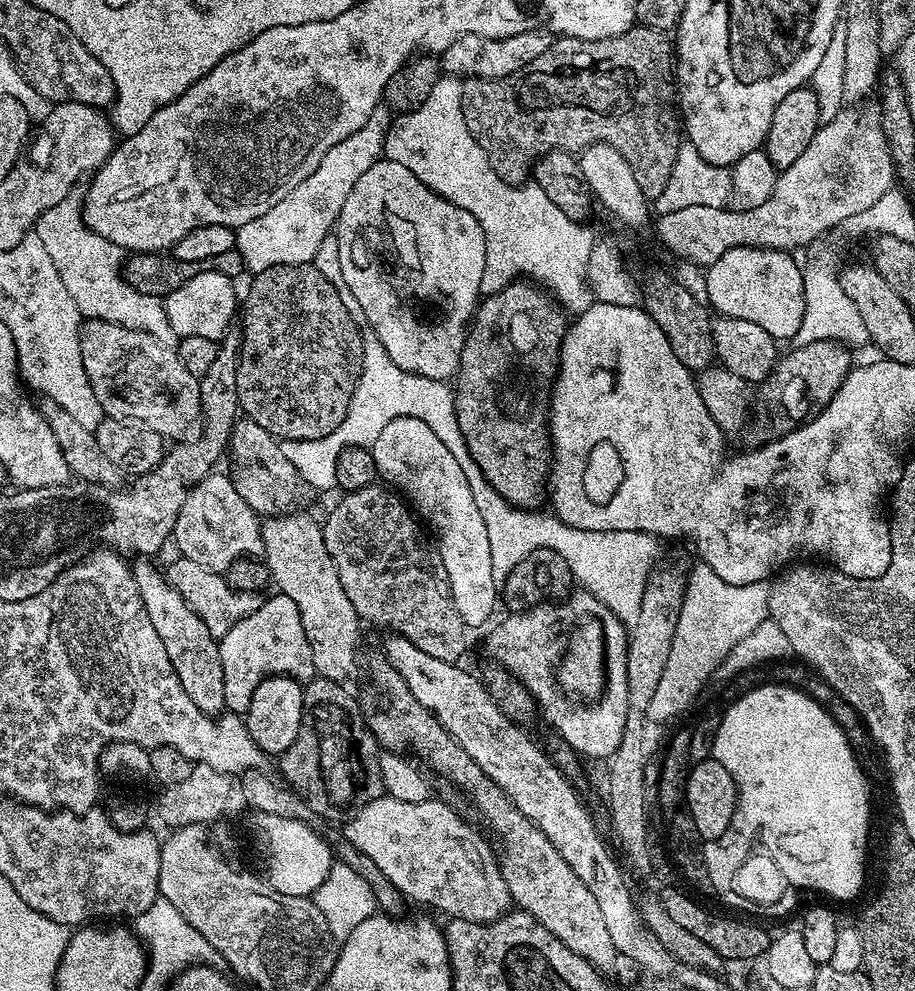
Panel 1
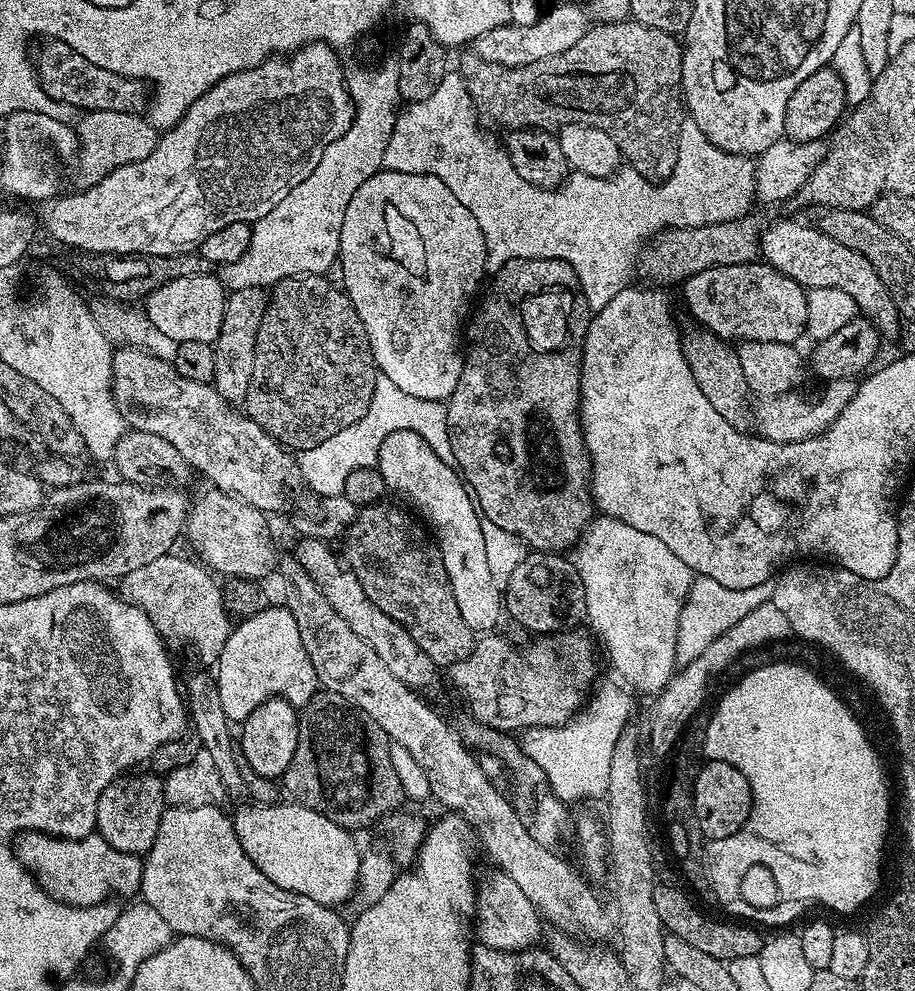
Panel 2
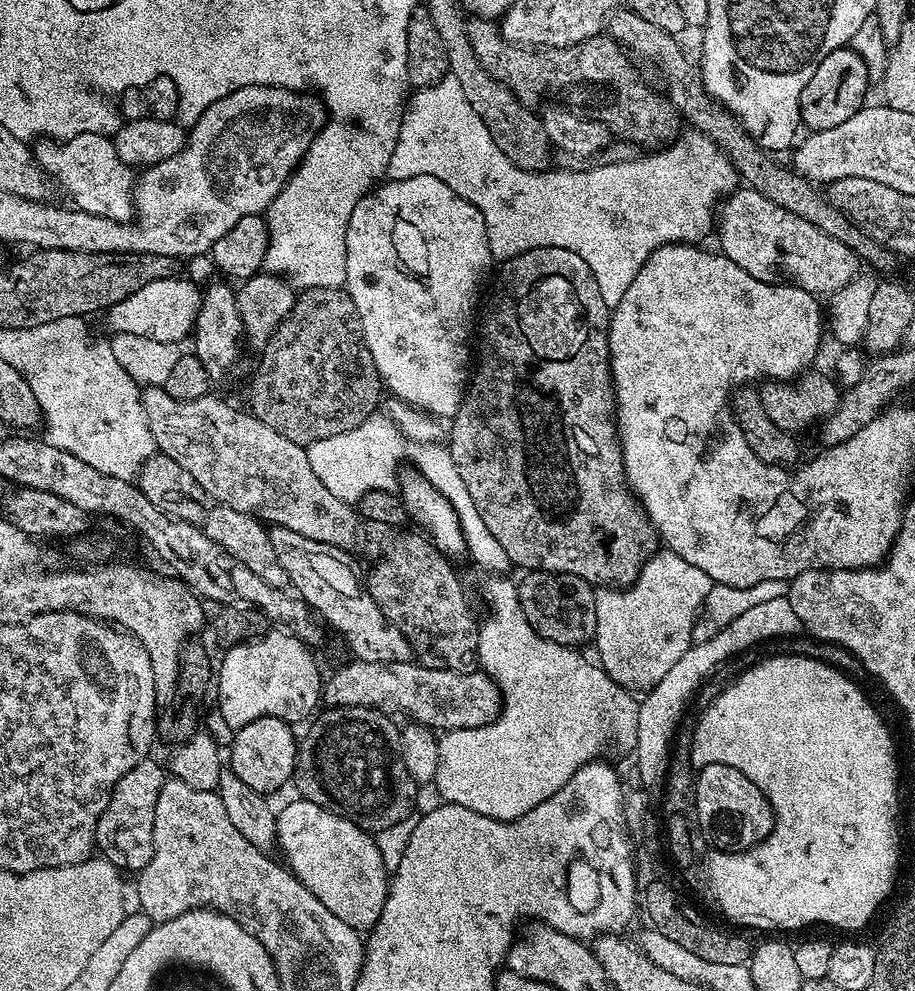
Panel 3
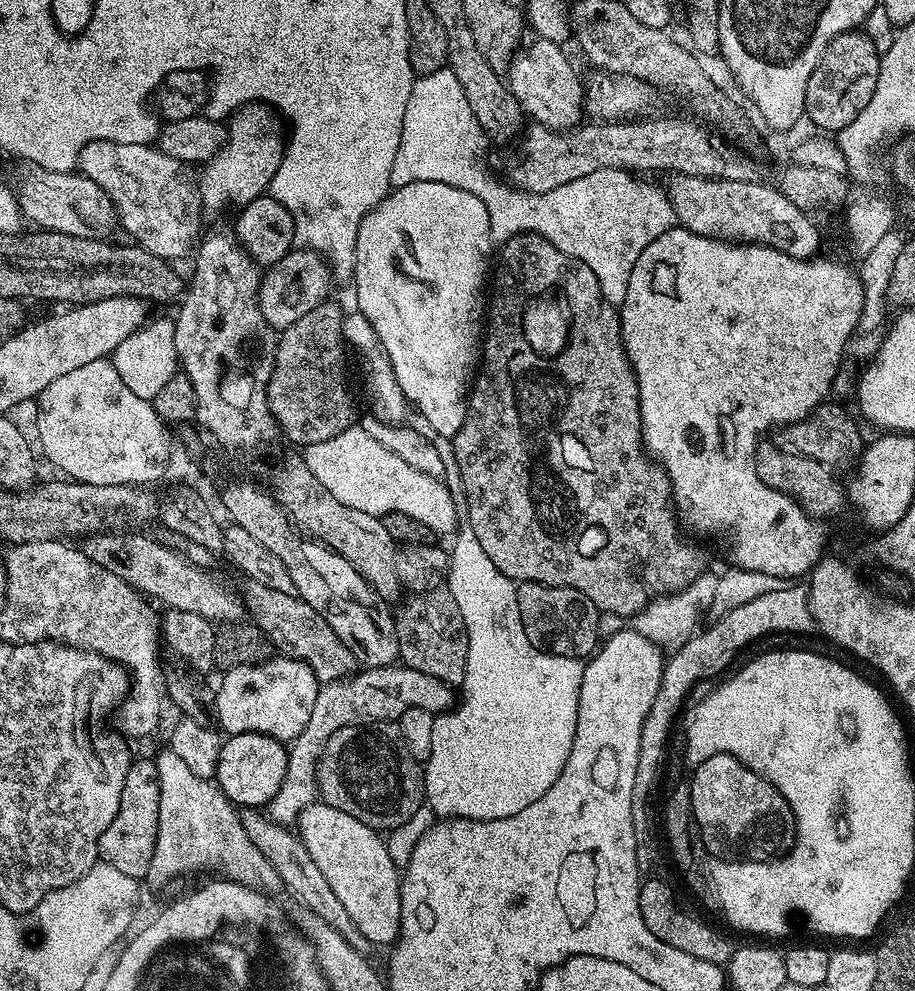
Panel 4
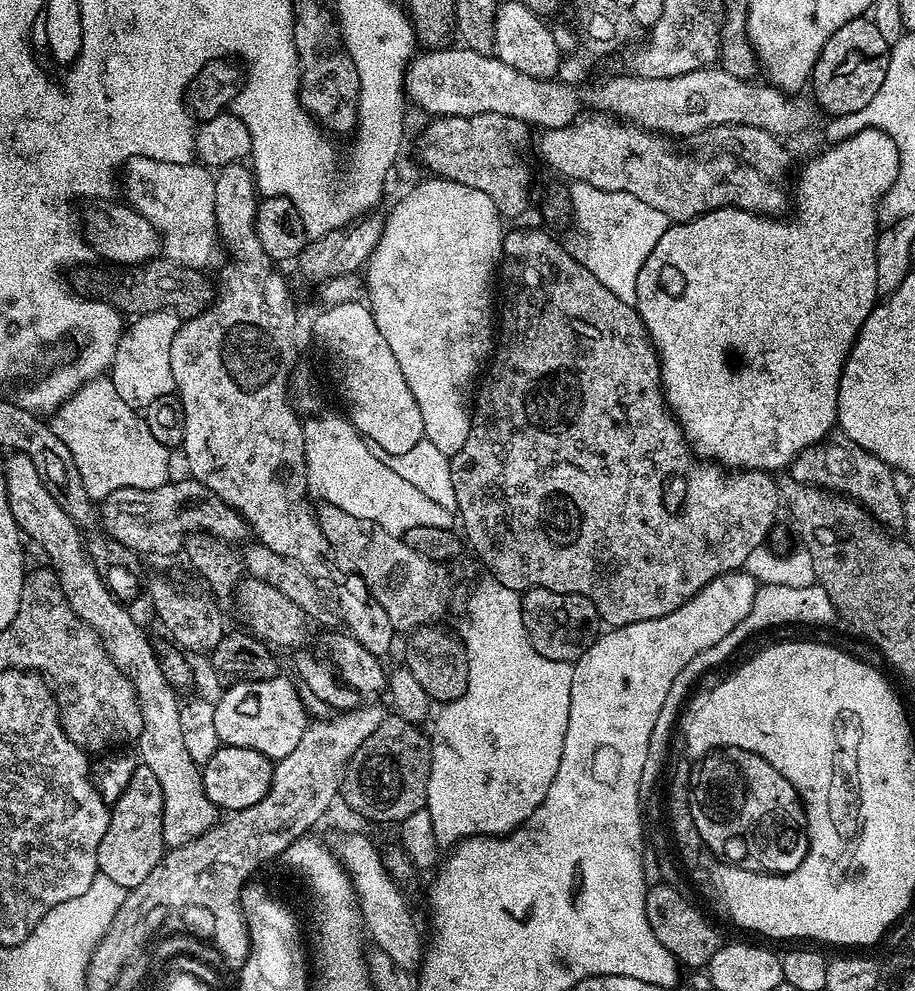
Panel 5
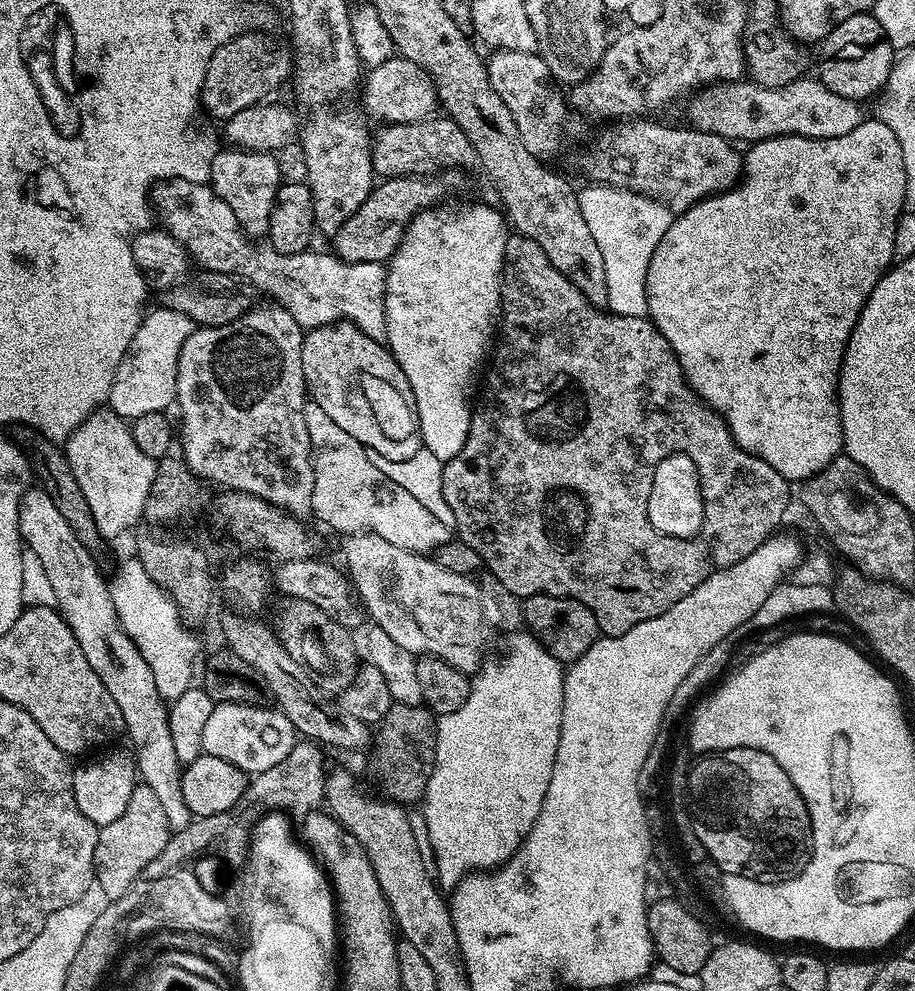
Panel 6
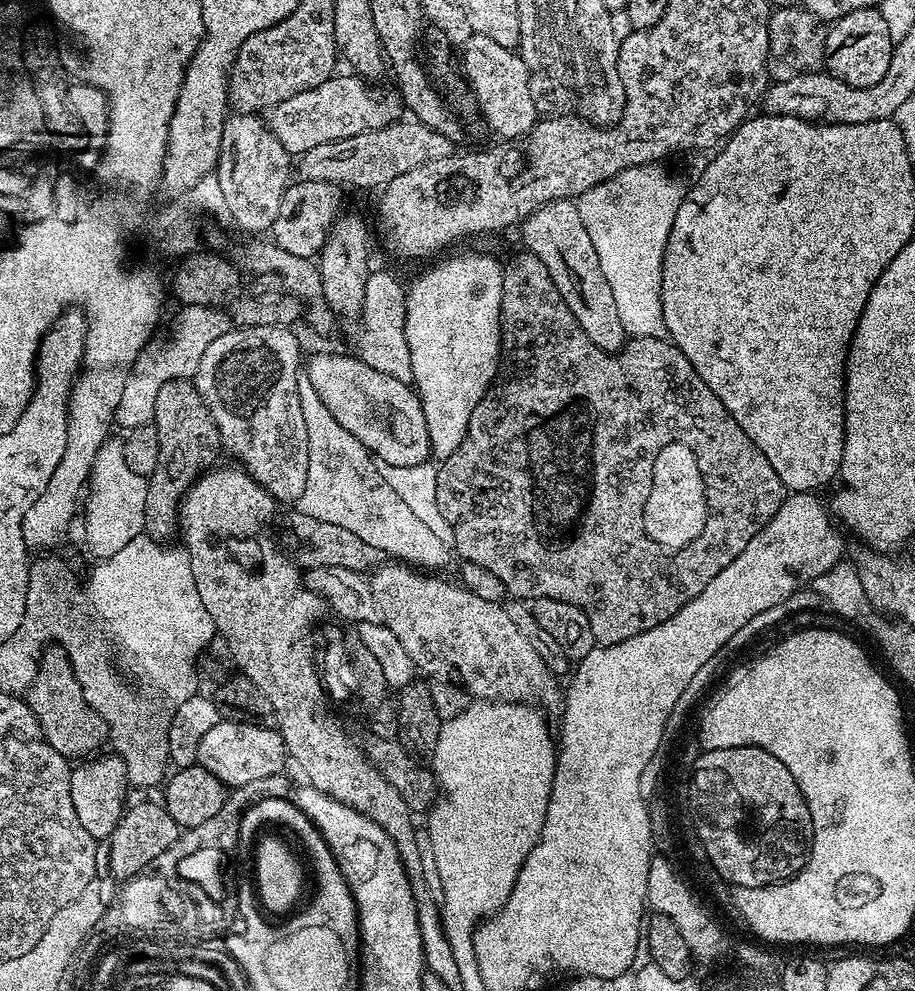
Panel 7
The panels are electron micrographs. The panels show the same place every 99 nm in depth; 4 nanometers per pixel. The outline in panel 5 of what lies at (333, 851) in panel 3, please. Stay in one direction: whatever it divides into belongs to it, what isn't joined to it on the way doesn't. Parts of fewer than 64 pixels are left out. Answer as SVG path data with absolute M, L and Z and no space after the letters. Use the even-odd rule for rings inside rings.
M348 832L337 844L334 844L336 857L352 878L356 887L356 896L360 900L360 910L367 932L377 949L390 956L402 970L409 974L419 969L426 951L425 941L420 941L420 928L408 909L408 902L400 893L401 888L386 870L381 851L375 848L360 832Z

